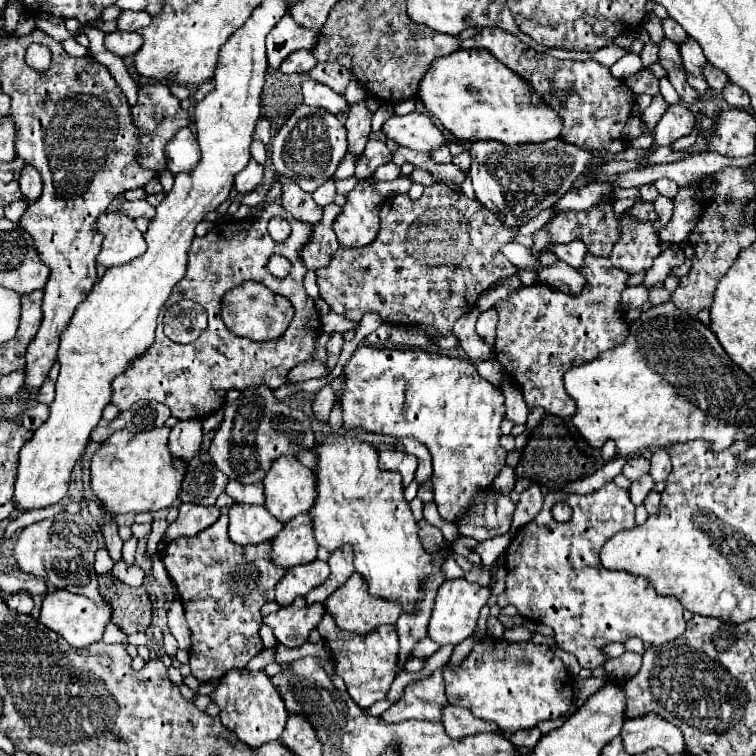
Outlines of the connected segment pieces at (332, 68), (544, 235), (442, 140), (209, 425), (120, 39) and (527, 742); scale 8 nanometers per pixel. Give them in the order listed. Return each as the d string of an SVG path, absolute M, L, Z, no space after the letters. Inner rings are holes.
M321 62L309 72L309 78L329 86L337 94L343 94L349 80L351 80L351 72L347 68L343 68L341 64L337 64L337 62Z
M545 224L541 230L537 230L537 232L533 234L533 248L531 248L531 254L537 256L537 252L541 252L543 248L547 248L547 244L549 244L549 230L547 230L547 224Z
M411 112L407 116L391 116L383 124L383 132L399 146L407 146L419 152L433 152L447 144L447 138L431 122L431 118L419 112Z
M217 410L217 412L213 412L213 414L209 414L209 416L205 416L201 422L203 422L203 432L211 432L213 428L217 428L219 424L221 424L221 416L223 414L223 410Z
M113 32L105 36L105 48L121 58L133 56L141 48L143 38L137 32Z
M537 728L533 730L519 730L517 734L513 734L509 740L515 744L515 746L525 746L525 748L535 748L537 742L541 738L541 732Z

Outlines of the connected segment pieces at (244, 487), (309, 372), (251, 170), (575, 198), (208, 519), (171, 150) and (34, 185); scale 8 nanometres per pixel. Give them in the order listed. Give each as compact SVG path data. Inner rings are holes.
M229 482L225 492L241 504L263 504L265 496L263 496L263 482L255 482L255 484L241 484L241 482Z
M309 360L309 362L301 362L301 366L295 366L293 370L289 370L287 384L297 384L297 382L303 382L303 380L323 378L323 376L327 376L325 362L319 362L319 360Z
M251 158L249 166L245 166L245 170L241 170L241 174L237 174L235 190L239 194L249 194L251 190L255 190L261 184L261 180L263 180L263 166Z
M593 182L593 184L587 184L583 188L569 190L553 206L555 208L555 216L565 212L565 210L589 210L601 200L601 196L609 194L611 190L613 190L613 186L607 184L607 182Z
M181 504L179 518L169 524L165 532L165 542L173 542L181 536L195 536L201 530L209 528L217 518L221 516L221 510L217 506L197 506L197 504Z
M181 128L175 138L165 146L165 158L167 158L167 168L171 170L173 176L181 172L193 170L199 162L199 146L189 128Z
M25 164L19 176L19 184L21 184L21 192L25 194L27 200L37 200L42 191L42 177L39 170L31 164Z

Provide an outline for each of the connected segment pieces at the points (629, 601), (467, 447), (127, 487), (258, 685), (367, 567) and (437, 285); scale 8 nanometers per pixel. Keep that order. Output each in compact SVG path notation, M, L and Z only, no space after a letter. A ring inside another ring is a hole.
M613 482L605 484L593 494L563 494L563 492L549 492L545 496L543 510L537 514L535 520L525 524L519 534L513 538L511 546L507 548L507 590L499 596L497 604L503 608L513 604L519 614L531 622L551 626L555 632L557 646L569 654L573 654L581 668L599 668L603 666L609 656L603 648L609 642L627 642L629 638L641 638L645 644L661 646L671 642L685 632L683 620L683 606L673 596L659 596L647 578L639 578L627 572L605 570L599 562L601 546L611 538L607 534L617 534L625 528L635 526L635 506L629 500L629 492L617 488ZM557 502L565 502L571 506L573 516L567 522L555 522L551 516L551 508Z
M359 346L353 356L349 358L349 362L343 366L343 374L345 374L345 386L341 390L341 398L339 398L339 404L341 404L341 410L343 410L343 426L347 430L353 430L353 428L361 428L363 432L369 432L369 434L387 434L387 436L393 436L393 438L405 438L405 436L413 436L415 440L419 440L425 448L429 448L429 454L432 458L433 476L432 476L432 491L435 494L435 504L439 508L439 514L443 520L447 522L455 522L471 504L473 496L481 490L481 488L487 488L493 478L499 474L499 470L505 466L505 458L507 458L507 450L501 448L499 444L499 438L501 438L501 420L505 418L505 404L503 404L503 392L493 386L491 382L487 382L485 378L481 378L475 370L475 364L473 362L467 362L467 360L459 360L459 358L451 358L447 354L429 354L425 350L379 350L379 348L371 348L371 346Z
M153 428L149 432L113 432L91 458L91 490L101 500L109 514L155 512L175 504L179 486L185 476L185 466L173 462L167 448L169 428Z
M229 670L229 674L221 678L219 688L211 694L211 700L221 708L219 718L223 726L247 746L257 748L265 742L279 740L285 730L285 722L289 714L283 706L281 696L277 694L275 686L269 682L269 676L263 670L257 670L257 672Z
M339 434L329 436L325 444L315 446L313 454L319 456L319 468L315 470L319 496L315 506L309 510L309 516L313 518L317 542L329 552L335 552L345 544L351 544L355 552L355 572L365 580L369 594L375 598L399 602L403 612L415 614L417 604L423 600L423 580L429 578L429 574L433 572L433 564L431 554L427 554L421 546L419 528L409 510L409 502L405 502L401 474L381 470L377 462L377 450L369 444L359 444Z
M435 184L431 186L419 200L411 200L407 194L397 194L389 200L385 200L383 208L381 208L381 230L377 234L377 238L369 244L369 246L361 246L359 250L347 250L347 248L339 248L337 254L333 256L331 264L327 268L317 270L317 286L321 290L321 298L327 302L327 306L337 312L337 314L345 314L347 310L361 310L361 312L379 312L379 316L383 318L383 322L387 324L405 324L405 326L433 326L439 332L451 332L453 324L457 318L461 318L463 314L467 314L469 310L475 308L475 302L479 298L481 292L485 292L489 286L493 286L495 282L509 278L515 274L515 266L501 254L501 246L505 246L507 242L513 242L515 232L509 230L507 226L503 226L495 214L491 214L489 210L485 210L477 200L469 200L465 194L461 192L453 192L449 190L445 184Z

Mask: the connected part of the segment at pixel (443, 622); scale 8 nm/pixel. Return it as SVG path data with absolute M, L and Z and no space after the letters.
M457 578L457 580L445 580L435 596L435 606L433 606L433 616L429 622L429 638L433 642L437 642L439 646L443 644L461 644L465 638L469 638L475 628L477 628L477 616L479 610L487 604L489 600L489 588L479 586L479 584L471 584L465 578Z

